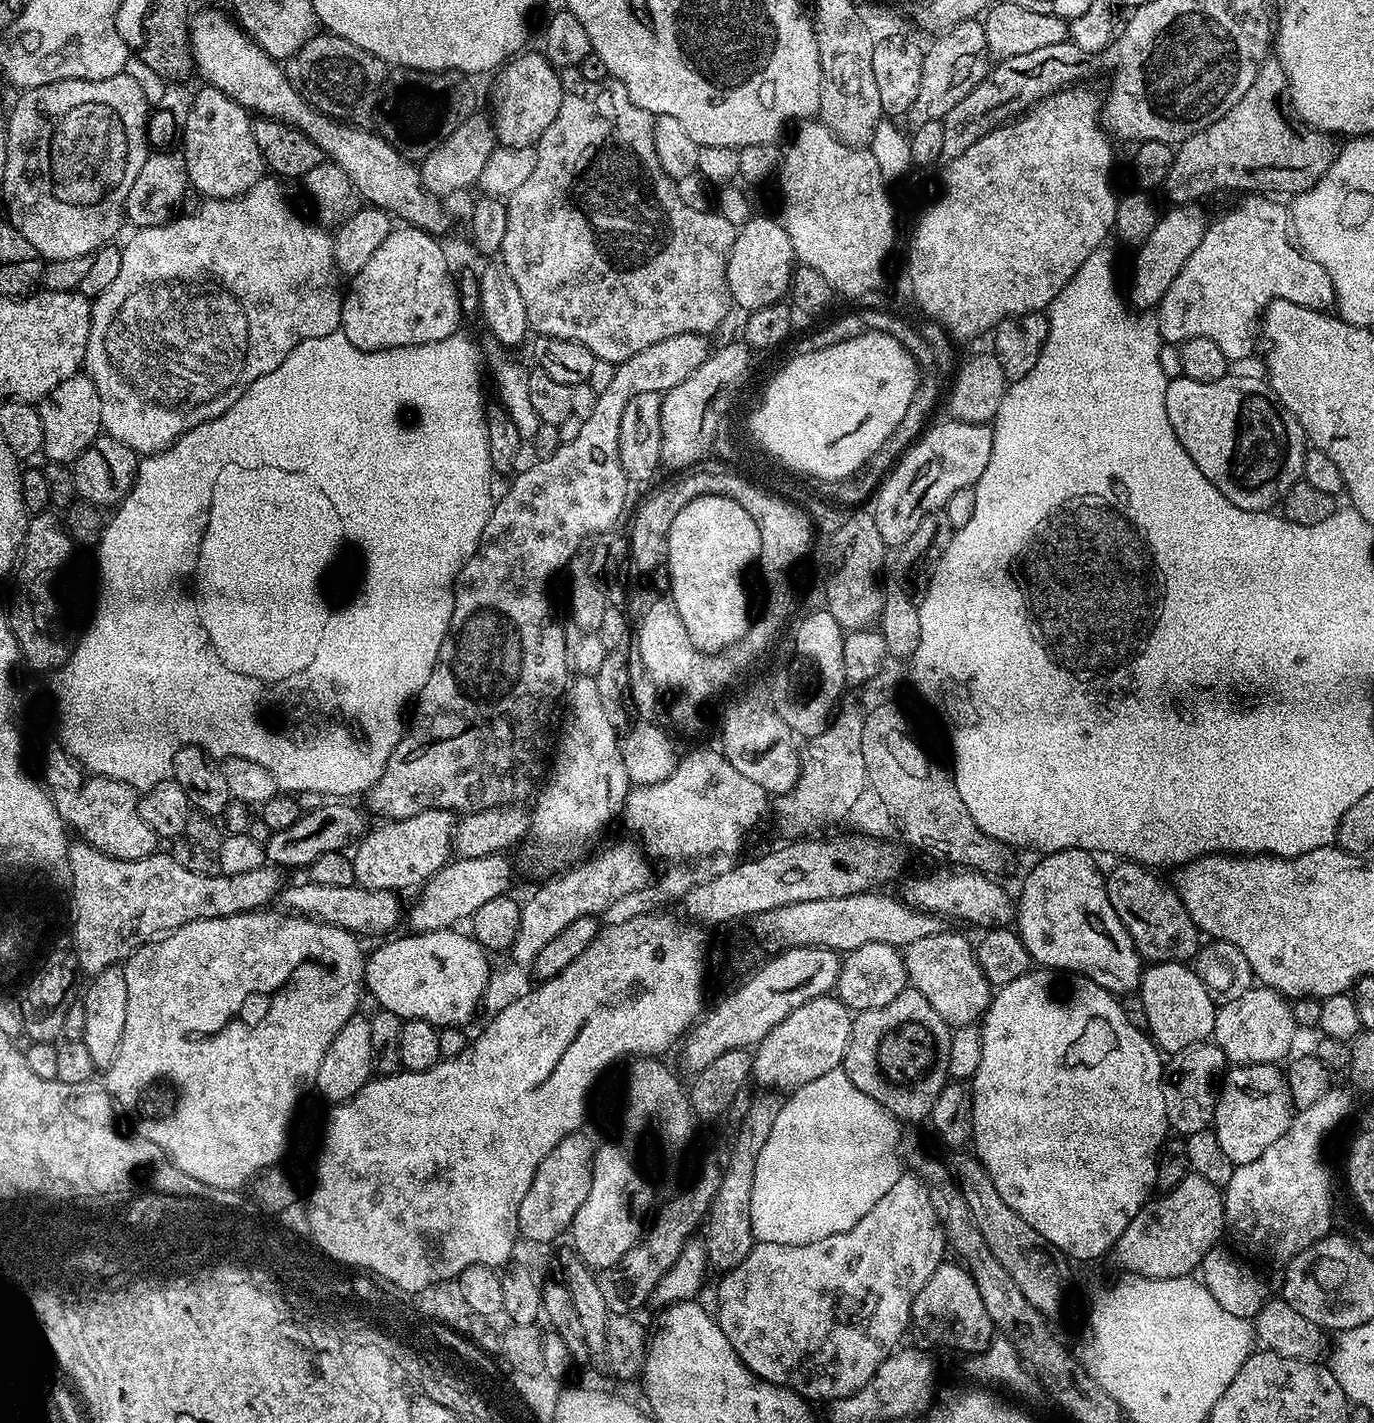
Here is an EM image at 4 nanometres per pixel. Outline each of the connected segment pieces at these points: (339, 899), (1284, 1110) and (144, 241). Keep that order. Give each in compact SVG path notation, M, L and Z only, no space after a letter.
M311 882L296 884L293 888L285 887L285 909L309 918L323 920L328 924L339 924L341 928L353 930L358 934L364 932L388 932L396 923L401 923L402 908L395 891L387 888L361 888L353 886L322 886Z
M1241 1064L1227 1069L1216 1098L1216 1113L1212 1119L1214 1131L1218 1138L1218 1146L1222 1146L1222 1154L1230 1158L1233 1166L1254 1162L1254 1158L1262 1158L1266 1149L1274 1146L1282 1134L1292 1125L1294 1109L1287 1075L1274 1064Z
M261 178L250 191L237 196L235 200L205 199L204 205L193 216L181 215L153 228L136 228L128 245L120 248L122 266L118 266L118 278L110 282L101 296L91 301L90 338L86 342L82 368L94 382L94 390L98 390L98 398L102 402L103 431L118 442L130 446L138 454L163 452L186 433L197 431L223 412L228 412L230 406L234 406L234 402L242 398L247 388L258 382L258 378L270 374L270 370L283 362L290 350L294 350L294 346L298 346L306 338L322 338L341 327L341 277L338 275L332 249L332 236L324 233L327 231L319 223L311 224L310 221L303 220L294 209L288 208L288 196L280 185L283 183L276 178L268 179Z

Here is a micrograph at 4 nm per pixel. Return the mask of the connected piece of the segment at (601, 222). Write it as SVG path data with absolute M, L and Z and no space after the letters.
M579 78L573 80L573 84L569 83L565 89L562 106L558 106L554 122L546 126L544 135L534 145L533 169L528 182L512 192L510 206L506 210L506 230L502 233L502 262L506 270L511 271L510 278L514 278L514 283L522 290L522 302L526 306L529 329L534 330L536 336L562 336L570 342L584 344L586 350L596 355L597 360L619 362L634 358L638 350L646 350L646 346L662 342L663 337L674 338L680 334L694 334L718 327L720 320L727 318L728 308L730 309L726 270L728 253L734 250L737 225L728 224L726 218L719 214L690 210L686 202L680 200L675 183L665 176L656 162L654 119L630 102L620 81L611 78L602 82Z

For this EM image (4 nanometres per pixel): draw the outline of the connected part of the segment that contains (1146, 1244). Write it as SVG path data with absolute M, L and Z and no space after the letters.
M1189 1171L1178 1182L1174 1194L1164 1194L1156 1205L1145 1206L1132 1219L1130 1226L1120 1235L1120 1260L1129 1273L1149 1276L1155 1280L1169 1280L1192 1276L1201 1267L1203 1259L1226 1232L1224 1198L1221 1189Z

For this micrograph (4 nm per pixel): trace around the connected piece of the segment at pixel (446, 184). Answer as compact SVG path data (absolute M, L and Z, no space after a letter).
M473 114L463 120L453 132L447 133L443 137L444 141L425 158L424 168L422 164L418 173L421 185L429 196L452 196L471 183L474 184L484 172L486 162L497 147L497 142L493 121L480 115Z

